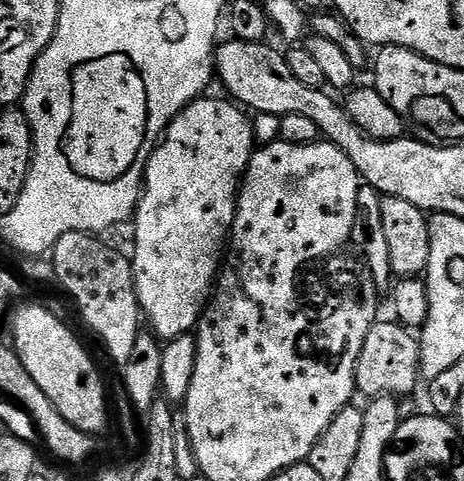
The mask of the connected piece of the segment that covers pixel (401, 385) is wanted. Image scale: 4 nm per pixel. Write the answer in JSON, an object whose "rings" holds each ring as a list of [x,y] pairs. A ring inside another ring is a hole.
{"rings":[[[373,320],[372,326],[366,331],[366,343],[362,343],[362,351],[358,355],[356,364],[356,393],[364,396],[364,399],[374,397],[394,397],[404,399],[407,393],[416,389],[416,384],[421,384],[420,375],[420,342],[414,336],[413,330],[405,329],[395,320]]]}

